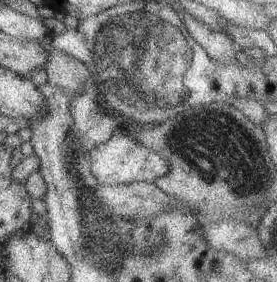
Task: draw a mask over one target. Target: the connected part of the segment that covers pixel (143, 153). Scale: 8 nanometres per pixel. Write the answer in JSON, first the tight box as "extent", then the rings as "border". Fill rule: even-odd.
{"extent":[89,132,169,185],"border":[[[114,132],[105,142],[93,146],[89,151],[90,171],[98,185],[153,183],[169,172],[169,164],[149,147],[137,144],[127,132]]]}

